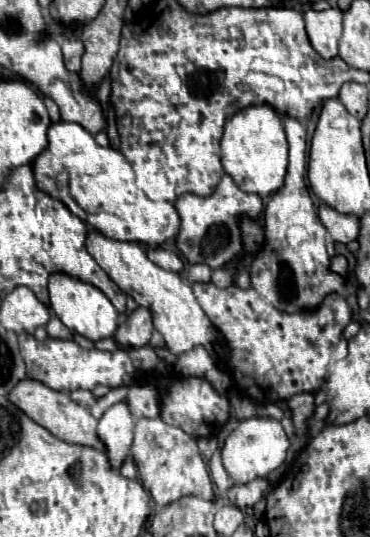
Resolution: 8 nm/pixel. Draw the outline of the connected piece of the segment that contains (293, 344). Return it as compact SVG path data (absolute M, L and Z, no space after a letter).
M193 283L191 289L193 289L199 305L203 307L205 315L211 319L211 323L227 339L235 379L241 381L241 385L249 385L249 395L257 403L287 401L295 393L303 393L303 391L311 393L311 391L317 391L323 385L331 351L339 343L343 327L351 321L351 309L341 295L333 293L329 297L325 297L325 301L321 303L321 307L317 311L289 315L289 313L281 313L273 305L265 303L253 287L243 291L235 285L231 285L227 289L219 289L213 283Z

